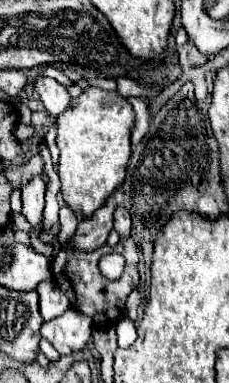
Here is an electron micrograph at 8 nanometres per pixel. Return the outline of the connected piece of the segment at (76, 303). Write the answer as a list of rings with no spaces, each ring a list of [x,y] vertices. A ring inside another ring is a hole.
[[[132,238],[120,240],[114,248],[104,244],[96,250],[92,250],[92,252],[78,252],[78,250],[72,250],[72,248],[60,248],[60,252],[52,258],[52,276],[54,276],[56,284],[66,290],[64,294],[68,296],[72,310],[78,310],[78,312],[90,316],[94,326],[110,326],[120,318],[120,314],[124,312],[128,294],[138,286],[138,280],[140,280],[138,256],[140,256],[140,250],[138,250],[138,246]],[[108,252],[118,252],[126,258],[126,270],[124,270],[122,278],[114,280],[114,282],[106,280],[98,270],[100,254],[108,254]],[[58,266],[60,266],[60,280],[58,280]]]

